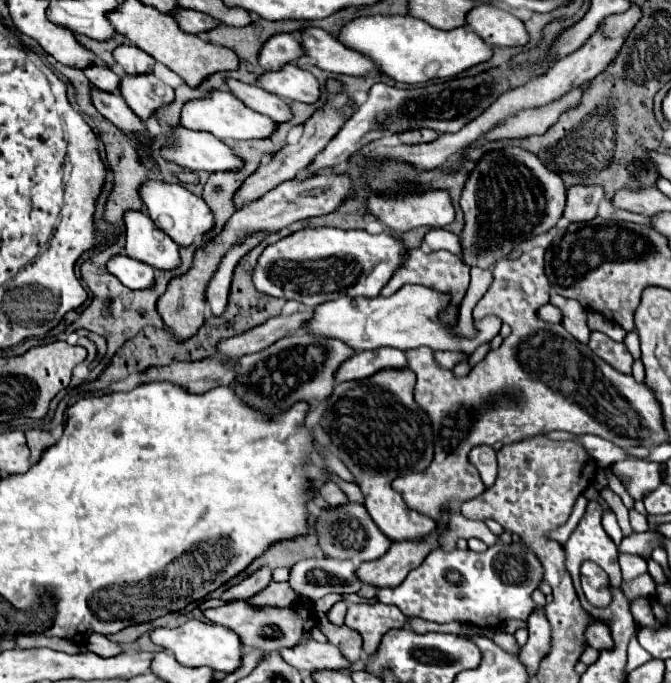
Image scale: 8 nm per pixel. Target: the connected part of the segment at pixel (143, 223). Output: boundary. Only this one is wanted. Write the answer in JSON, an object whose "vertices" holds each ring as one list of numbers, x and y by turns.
{"vertices":[[128,209,124,213,126,255,144,261,156,269,174,269,180,265,178,245,142,211]]}

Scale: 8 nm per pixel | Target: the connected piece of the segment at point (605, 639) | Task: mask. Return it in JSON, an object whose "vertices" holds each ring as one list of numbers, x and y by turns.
{"vertices":[[590,621,586,633,584,633,588,645,592,645,594,649,608,649,608,645,612,645,612,637,610,631,604,623,600,621]]}

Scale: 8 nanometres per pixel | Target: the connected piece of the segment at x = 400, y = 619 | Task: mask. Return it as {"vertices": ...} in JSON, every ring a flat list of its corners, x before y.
{"vertices":[[350,605,346,615,346,625,356,629,364,639,364,653,374,653,382,635,392,627,406,625,404,613,396,605]]}

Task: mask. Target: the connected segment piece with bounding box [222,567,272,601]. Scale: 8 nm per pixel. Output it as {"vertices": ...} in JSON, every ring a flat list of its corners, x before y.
{"vertices":[[260,567,258,571,254,571,252,575,248,575,246,579,242,579,240,583,236,583,234,587,226,589,222,593,222,599,224,601,230,601,230,599,246,599,246,597,252,597,254,593,258,593,260,589,264,589,272,579,272,571,268,567]]}

